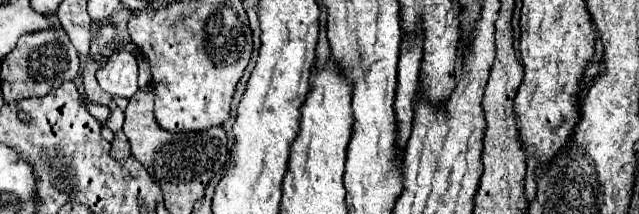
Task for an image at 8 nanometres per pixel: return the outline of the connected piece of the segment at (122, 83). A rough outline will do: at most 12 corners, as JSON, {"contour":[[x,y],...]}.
{"contour":[[116,51],[96,77],[106,93],[138,91],[138,61]]}

